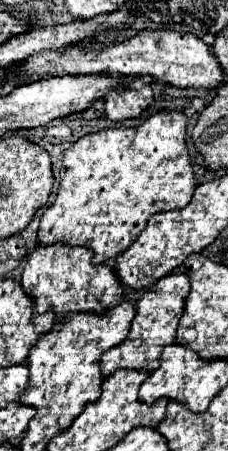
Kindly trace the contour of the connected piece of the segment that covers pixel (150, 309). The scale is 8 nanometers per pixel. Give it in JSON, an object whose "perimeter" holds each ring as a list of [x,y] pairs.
{"perimeter":[[[174,272],[168,274],[164,278],[160,278],[148,292],[144,292],[144,296],[136,302],[136,316],[132,320],[132,328],[128,338],[110,348],[102,360],[102,376],[110,376],[114,370],[118,368],[148,368],[148,370],[156,370],[160,364],[160,354],[168,344],[176,342],[176,328],[178,328],[178,320],[184,312],[184,302],[186,296],[190,294],[190,278],[186,276],[186,272]]]}

